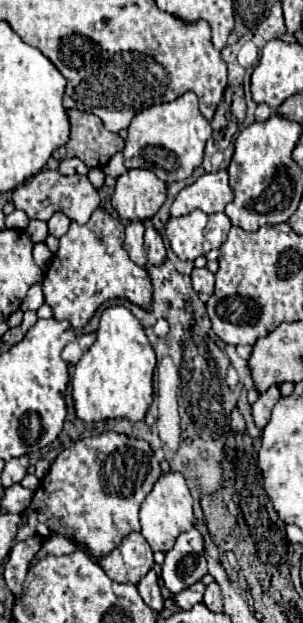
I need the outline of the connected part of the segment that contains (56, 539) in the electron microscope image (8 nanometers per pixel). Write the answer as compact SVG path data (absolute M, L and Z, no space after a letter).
M54 535L54 537L50 537L50 539L46 539L46 541L42 543L40 551L32 557L28 569L32 569L42 557L46 557L46 555L50 555L50 553L54 553L54 555L66 555L66 553L74 553L76 549L78 549L78 547L76 547L70 539L66 539L66 537L62 537L62 535Z

